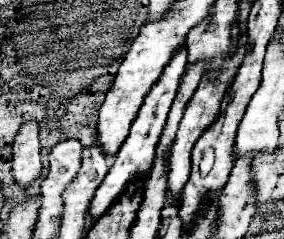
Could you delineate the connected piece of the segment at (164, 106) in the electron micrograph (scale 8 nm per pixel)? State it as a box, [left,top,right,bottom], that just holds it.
[89,45,187,219]

